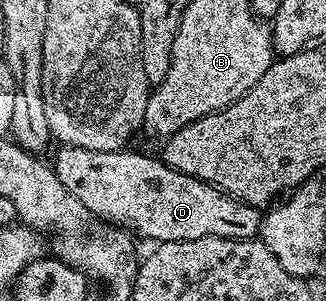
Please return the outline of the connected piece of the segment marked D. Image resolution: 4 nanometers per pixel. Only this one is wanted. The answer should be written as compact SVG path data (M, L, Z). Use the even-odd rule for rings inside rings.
M64 144L56 148L57 155L51 158L51 165L55 176L59 176L63 188L67 188L67 192L71 192L71 196L75 196L75 200L79 200L83 208L96 214L102 222L117 228L128 227L138 239L150 238L150 243L160 244L200 238L256 239L261 233L263 214L258 207L227 193L226 190L221 190L218 186L200 182L198 178L188 178L181 170L172 170L160 157L136 154L133 148L111 152L99 152L95 148L79 148Z

